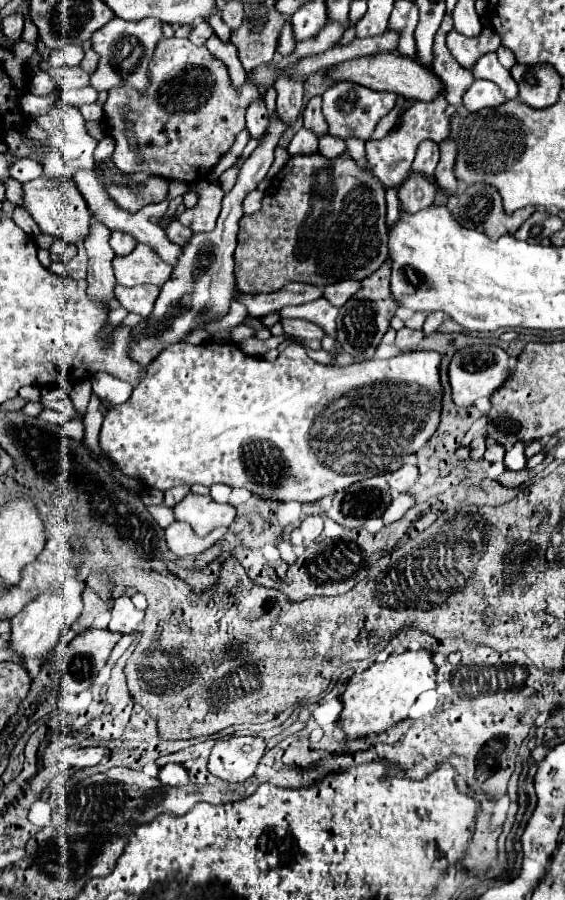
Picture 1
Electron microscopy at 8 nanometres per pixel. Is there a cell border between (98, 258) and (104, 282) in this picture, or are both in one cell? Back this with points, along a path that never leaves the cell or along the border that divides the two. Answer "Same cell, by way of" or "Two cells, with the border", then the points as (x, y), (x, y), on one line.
Same cell, by way of (98, 270)

